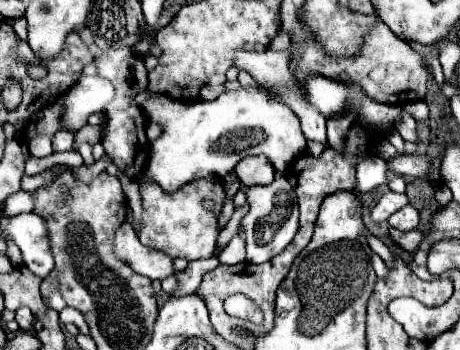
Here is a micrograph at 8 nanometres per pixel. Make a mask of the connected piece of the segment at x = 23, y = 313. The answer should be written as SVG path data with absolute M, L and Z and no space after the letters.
M18 308L16 310L16 322L20 324L22 330L30 330L32 324L34 324L34 316L32 316L32 312L28 308Z

